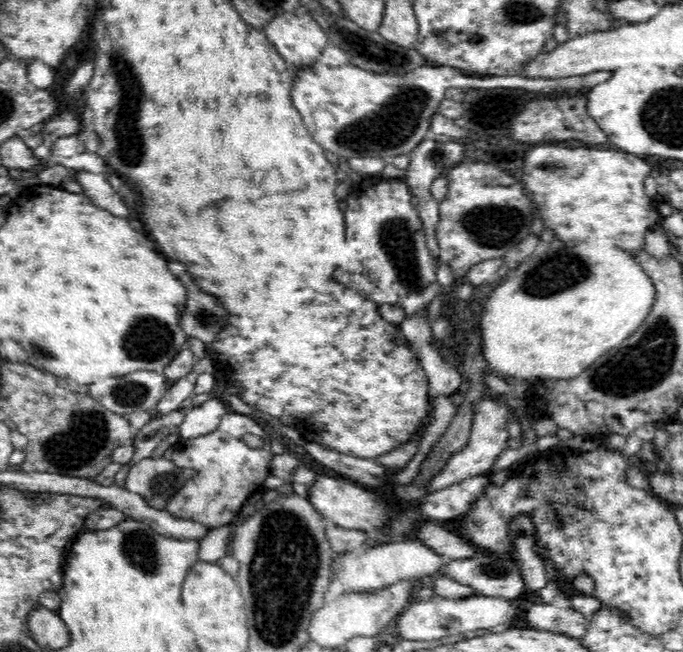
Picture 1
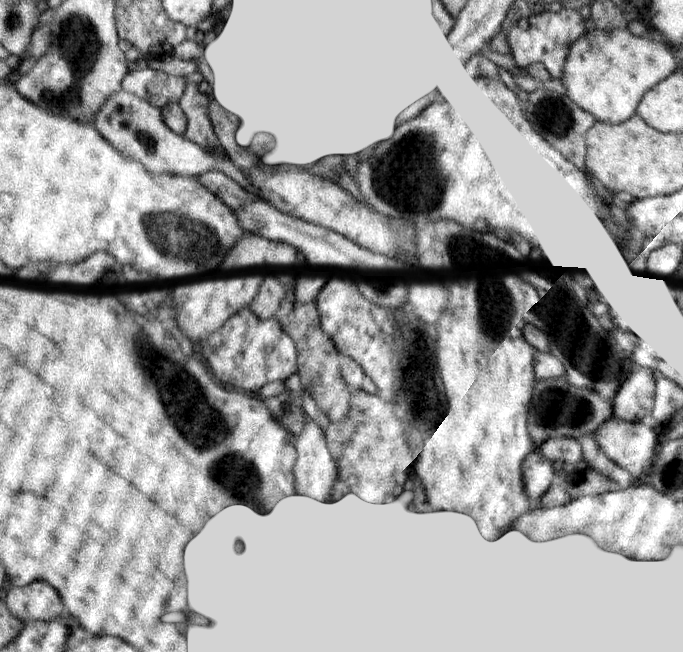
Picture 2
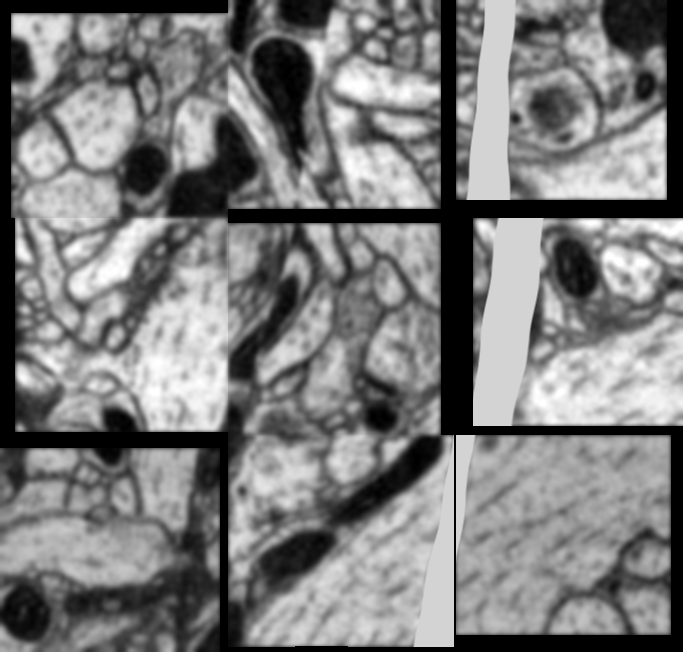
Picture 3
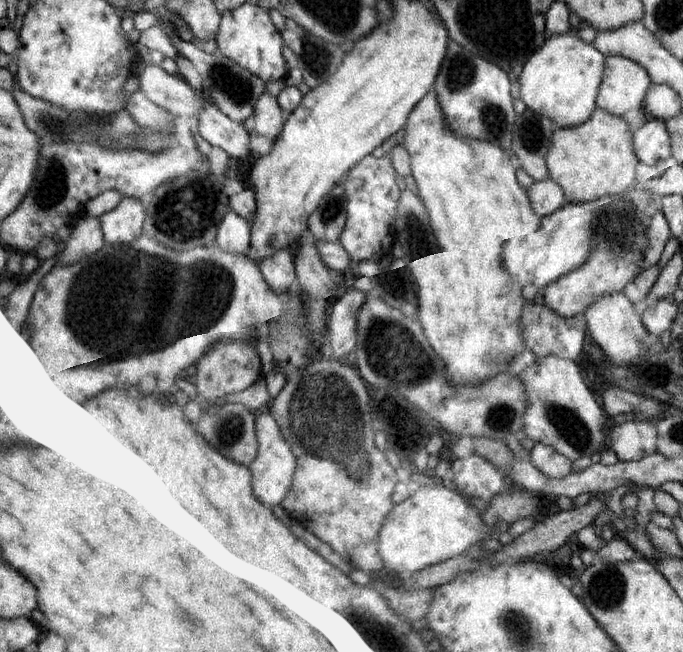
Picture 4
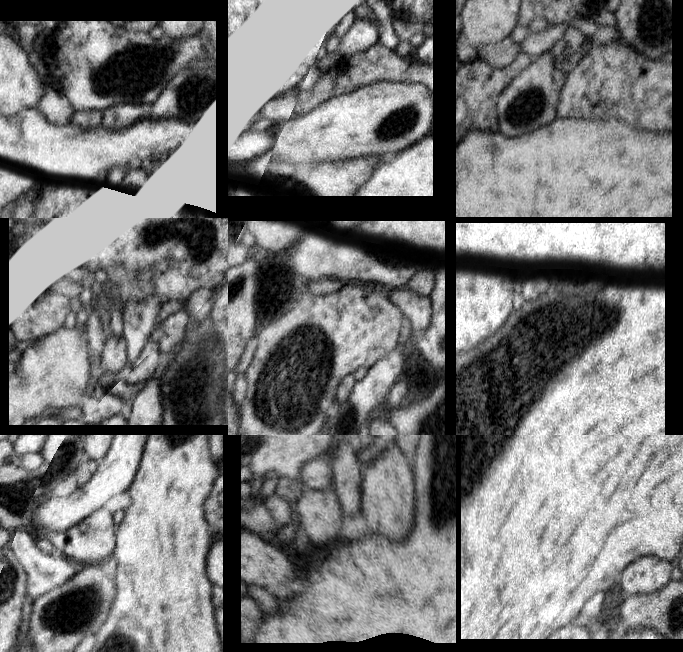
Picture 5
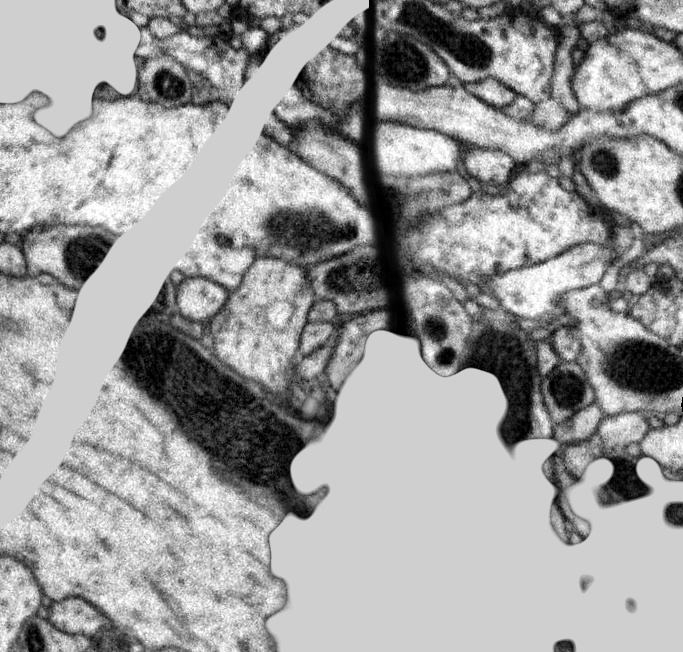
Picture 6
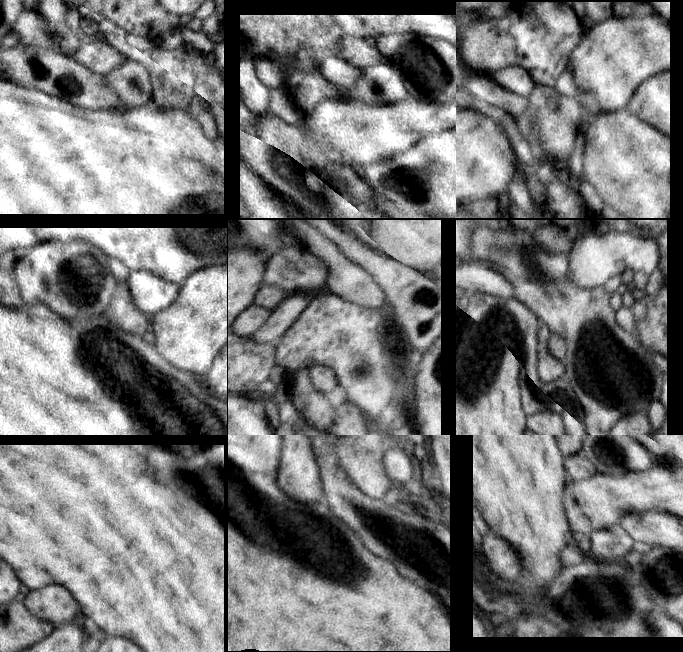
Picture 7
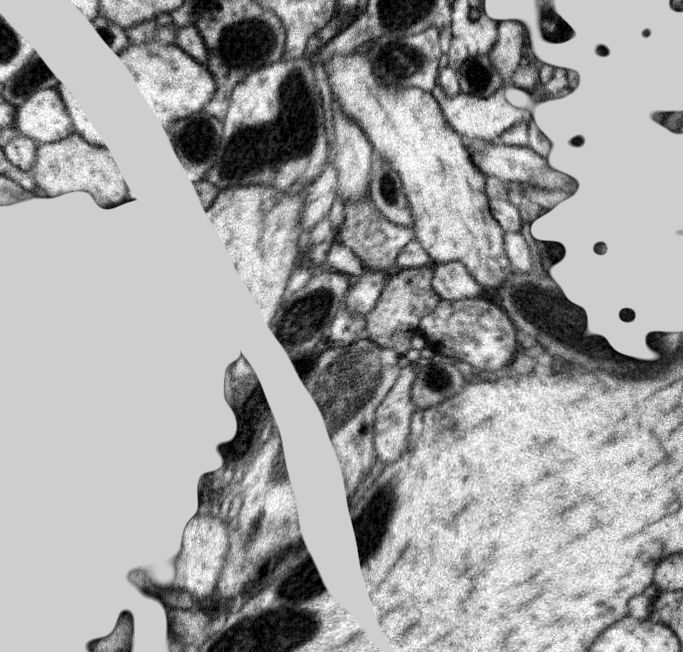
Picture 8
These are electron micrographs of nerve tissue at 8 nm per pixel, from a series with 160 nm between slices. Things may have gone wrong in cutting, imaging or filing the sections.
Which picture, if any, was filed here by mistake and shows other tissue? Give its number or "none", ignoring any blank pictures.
1

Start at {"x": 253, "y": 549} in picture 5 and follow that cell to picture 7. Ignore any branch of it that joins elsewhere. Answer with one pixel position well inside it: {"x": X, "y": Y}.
{"x": 500, "y": 560}

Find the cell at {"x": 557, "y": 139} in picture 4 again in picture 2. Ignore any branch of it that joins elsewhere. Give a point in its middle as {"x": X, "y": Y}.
{"x": 633, "y": 158}

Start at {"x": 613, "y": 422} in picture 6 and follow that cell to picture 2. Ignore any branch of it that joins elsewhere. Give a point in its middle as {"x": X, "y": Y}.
{"x": 633, "y": 401}

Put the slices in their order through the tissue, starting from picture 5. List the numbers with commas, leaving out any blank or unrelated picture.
5, 6, 7, 2, 3, 8, 4

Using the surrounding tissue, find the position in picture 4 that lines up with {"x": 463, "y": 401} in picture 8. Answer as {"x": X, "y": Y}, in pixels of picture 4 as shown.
{"x": 227, "y": 445}

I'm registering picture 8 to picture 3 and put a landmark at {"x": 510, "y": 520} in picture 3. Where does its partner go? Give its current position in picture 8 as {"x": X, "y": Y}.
{"x": 506, "y": 550}

